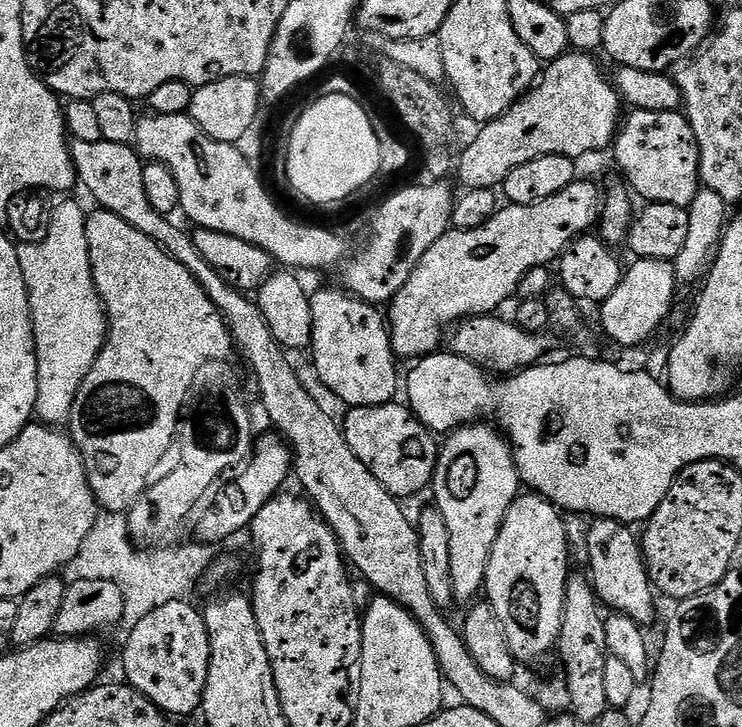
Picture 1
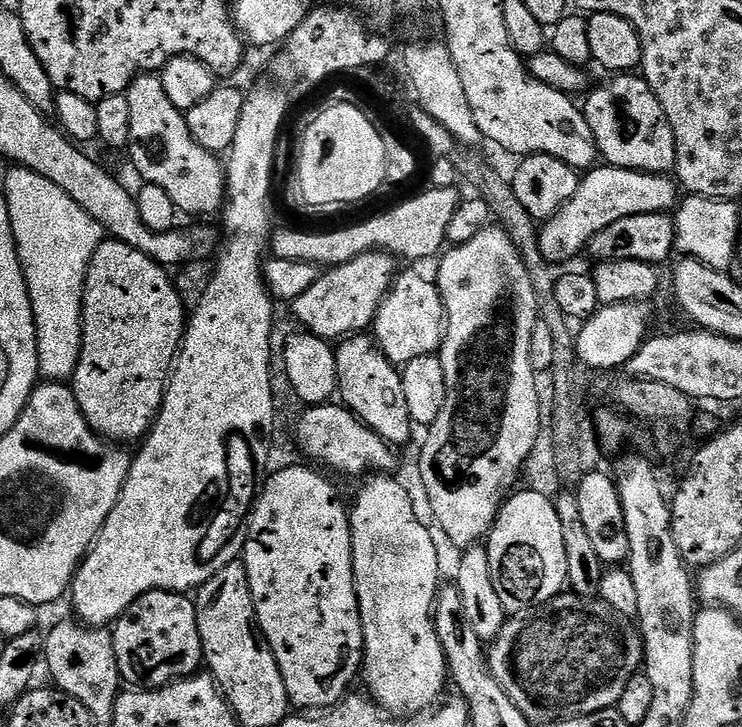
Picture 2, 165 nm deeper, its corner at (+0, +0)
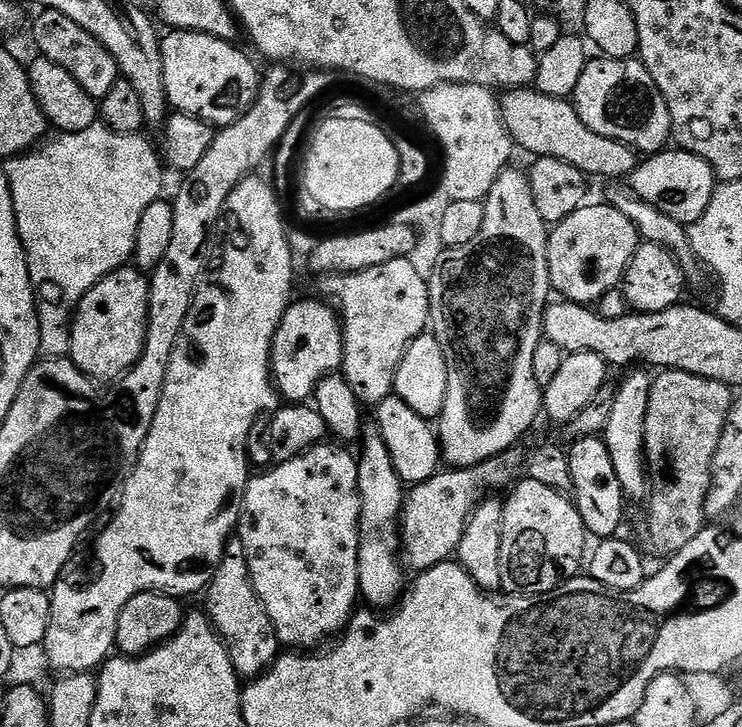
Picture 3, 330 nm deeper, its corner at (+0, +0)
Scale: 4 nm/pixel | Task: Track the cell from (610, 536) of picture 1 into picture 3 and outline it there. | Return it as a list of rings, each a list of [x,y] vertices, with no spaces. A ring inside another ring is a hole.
[[[599,435],[581,436],[575,441],[576,444],[572,449],[567,449],[567,457],[569,462],[570,478],[572,479],[572,488],[574,495],[574,503],[578,514],[582,518],[585,529],[589,533],[592,532],[596,538],[612,538],[617,535],[616,532],[620,528],[620,523],[624,520],[624,504],[626,505],[626,497],[622,490],[622,482],[618,482],[618,474],[614,474],[614,462],[610,462],[610,450],[606,450],[603,439]]]

